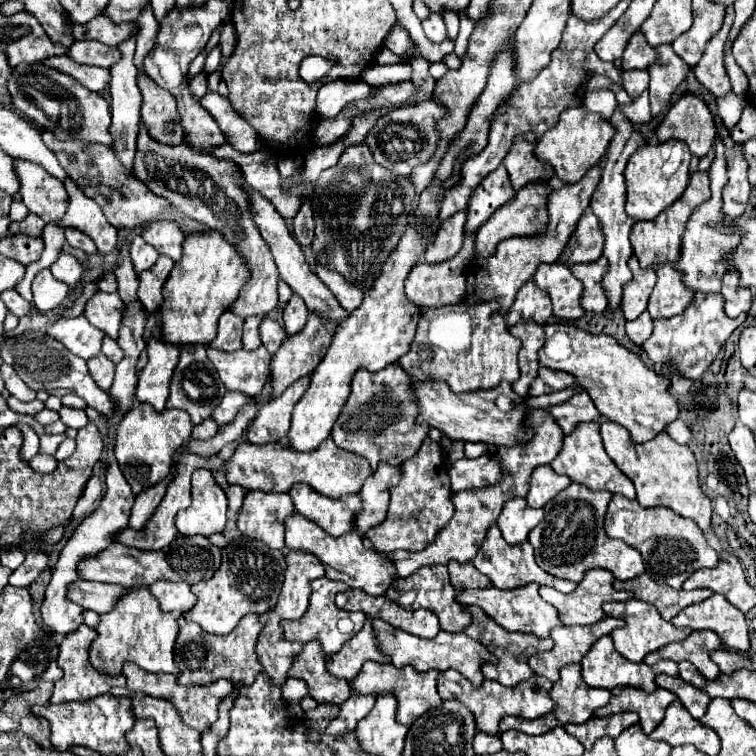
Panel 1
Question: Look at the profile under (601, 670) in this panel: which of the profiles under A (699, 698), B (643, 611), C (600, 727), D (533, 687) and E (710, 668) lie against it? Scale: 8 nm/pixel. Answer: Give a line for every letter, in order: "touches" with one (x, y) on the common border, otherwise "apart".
A: touches (663, 673)
B: touches (622, 654)
C: apart
D: apart
E: touches (660, 660)

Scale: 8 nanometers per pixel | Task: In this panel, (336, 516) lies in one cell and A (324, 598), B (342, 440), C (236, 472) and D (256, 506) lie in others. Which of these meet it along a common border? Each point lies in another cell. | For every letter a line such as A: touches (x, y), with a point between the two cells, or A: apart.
A: apart
B: apart
C: touches (320, 495)
D: touches (292, 502)

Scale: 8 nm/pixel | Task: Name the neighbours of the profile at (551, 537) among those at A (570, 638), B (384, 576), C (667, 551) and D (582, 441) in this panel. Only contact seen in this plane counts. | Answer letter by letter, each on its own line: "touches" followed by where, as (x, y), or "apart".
A: apart
B: apart
C: touches (619, 538)
D: touches (591, 488)

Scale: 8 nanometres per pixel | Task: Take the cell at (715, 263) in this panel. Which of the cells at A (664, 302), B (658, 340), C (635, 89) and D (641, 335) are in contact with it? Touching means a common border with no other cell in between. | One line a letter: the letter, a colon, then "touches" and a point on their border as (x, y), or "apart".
A: touches (683, 278)
B: touches (707, 292)
C: apart
D: apart

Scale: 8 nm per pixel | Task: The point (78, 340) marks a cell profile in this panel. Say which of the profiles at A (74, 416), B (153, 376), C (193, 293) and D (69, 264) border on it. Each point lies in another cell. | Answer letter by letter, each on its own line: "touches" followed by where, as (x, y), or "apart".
A: apart
B: apart
C: apart
D: apart

